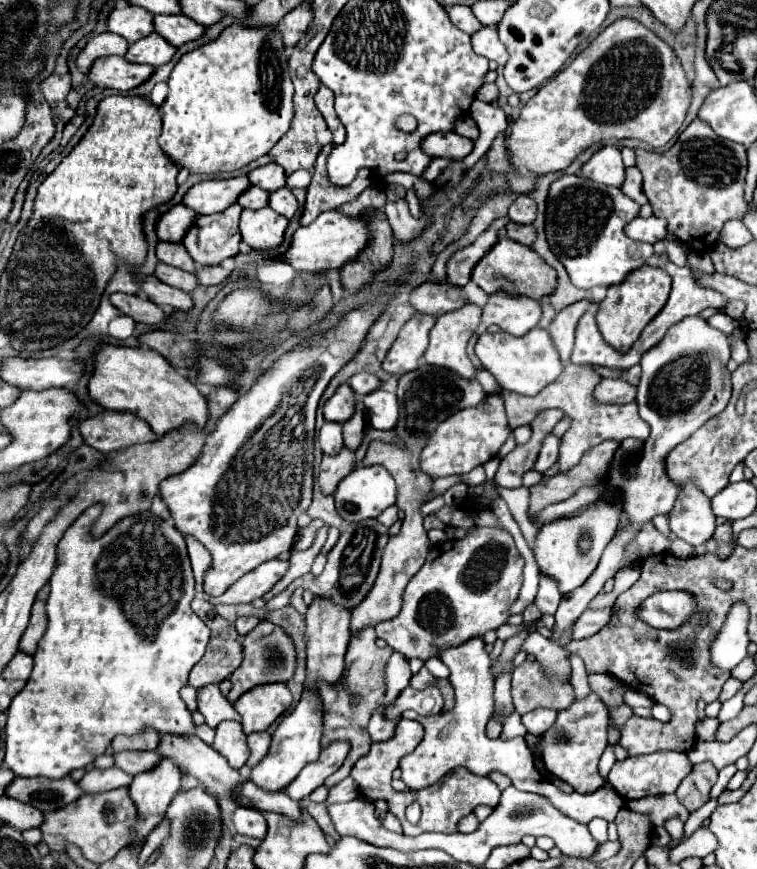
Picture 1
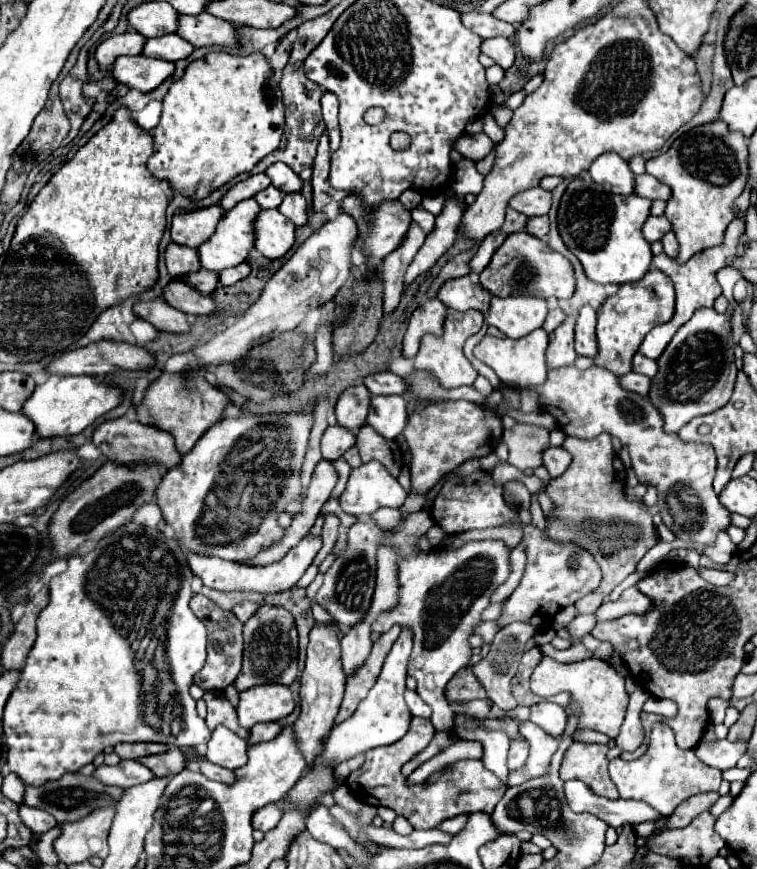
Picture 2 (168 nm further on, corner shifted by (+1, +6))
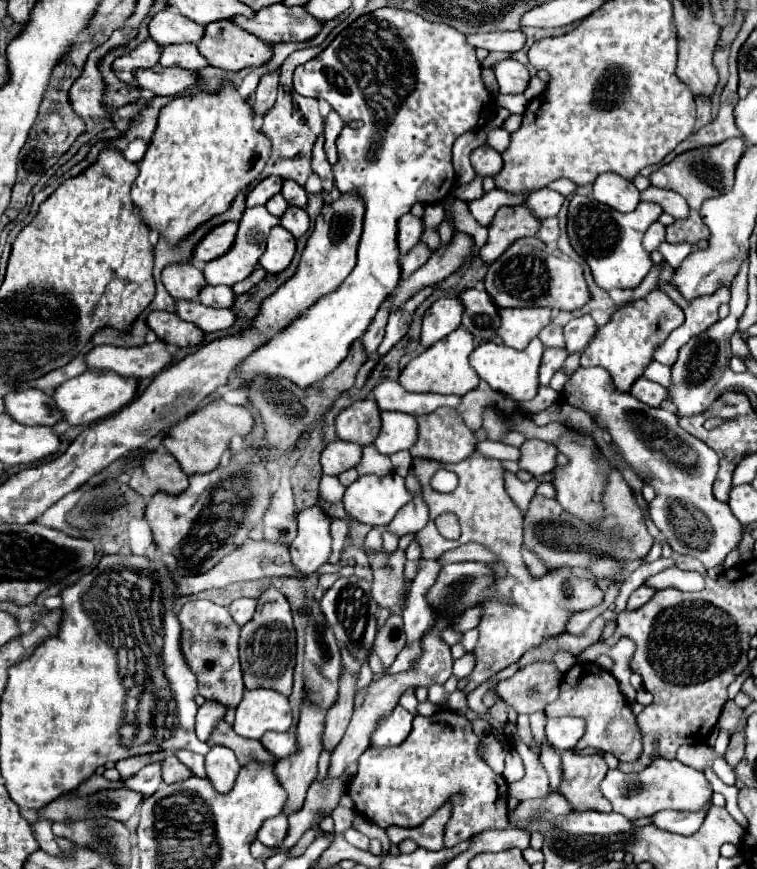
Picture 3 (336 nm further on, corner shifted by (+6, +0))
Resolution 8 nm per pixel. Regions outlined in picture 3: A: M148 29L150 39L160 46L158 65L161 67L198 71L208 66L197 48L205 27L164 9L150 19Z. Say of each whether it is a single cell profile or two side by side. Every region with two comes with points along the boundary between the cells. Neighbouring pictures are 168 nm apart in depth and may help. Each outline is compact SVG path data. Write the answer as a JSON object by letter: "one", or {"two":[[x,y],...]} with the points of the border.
{"A":{"two":[[196,45],[191,42],[181,42],[169,43],[160,47]]}}

